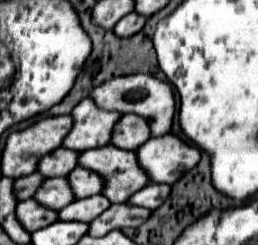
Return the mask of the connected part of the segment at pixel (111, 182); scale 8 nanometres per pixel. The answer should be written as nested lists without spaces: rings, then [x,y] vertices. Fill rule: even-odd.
[[[114,144],[82,152],[80,166],[104,174],[106,186],[102,194],[110,202],[128,202],[134,192],[150,184],[150,178],[140,166],[136,152],[120,150]]]

